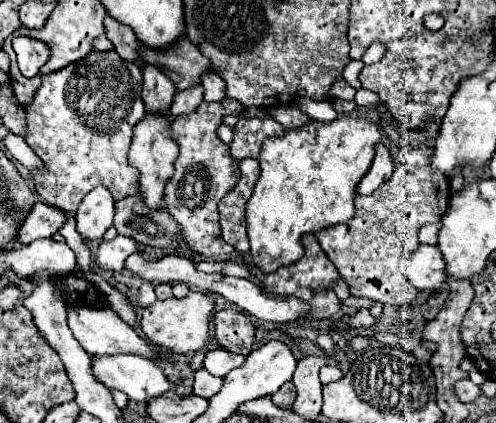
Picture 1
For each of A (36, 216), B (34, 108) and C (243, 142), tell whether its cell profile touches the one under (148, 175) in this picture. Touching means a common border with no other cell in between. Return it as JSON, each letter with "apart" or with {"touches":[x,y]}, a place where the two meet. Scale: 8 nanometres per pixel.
{"A":"apart","B":{"touches":[128,152]},"C":"apart"}

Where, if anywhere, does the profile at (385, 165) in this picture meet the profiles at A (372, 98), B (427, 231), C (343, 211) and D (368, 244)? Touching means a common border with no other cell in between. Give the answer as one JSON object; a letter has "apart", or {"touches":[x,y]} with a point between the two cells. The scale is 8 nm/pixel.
{"A":"apart","B":"apart","C":{"touches":[369,167]},"D":{"touches":[378,186]}}

